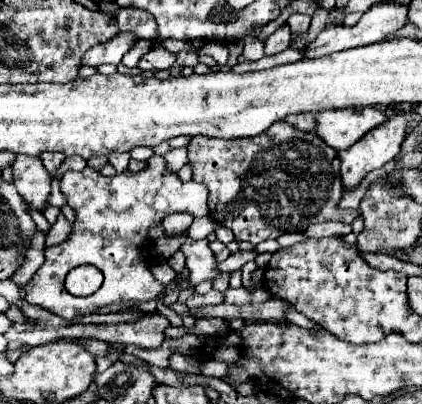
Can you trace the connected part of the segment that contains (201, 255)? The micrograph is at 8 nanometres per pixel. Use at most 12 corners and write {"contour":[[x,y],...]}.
{"contour":[[188,238],[182,244],[190,288],[178,301],[185,303],[200,282],[214,282],[222,272],[208,240]]}

